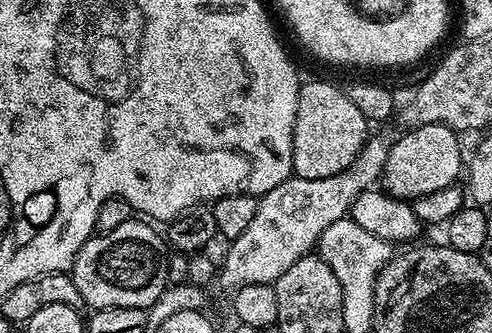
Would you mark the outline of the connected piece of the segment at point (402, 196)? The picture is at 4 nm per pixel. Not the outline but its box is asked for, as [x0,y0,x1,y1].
[382,124,461,201]

